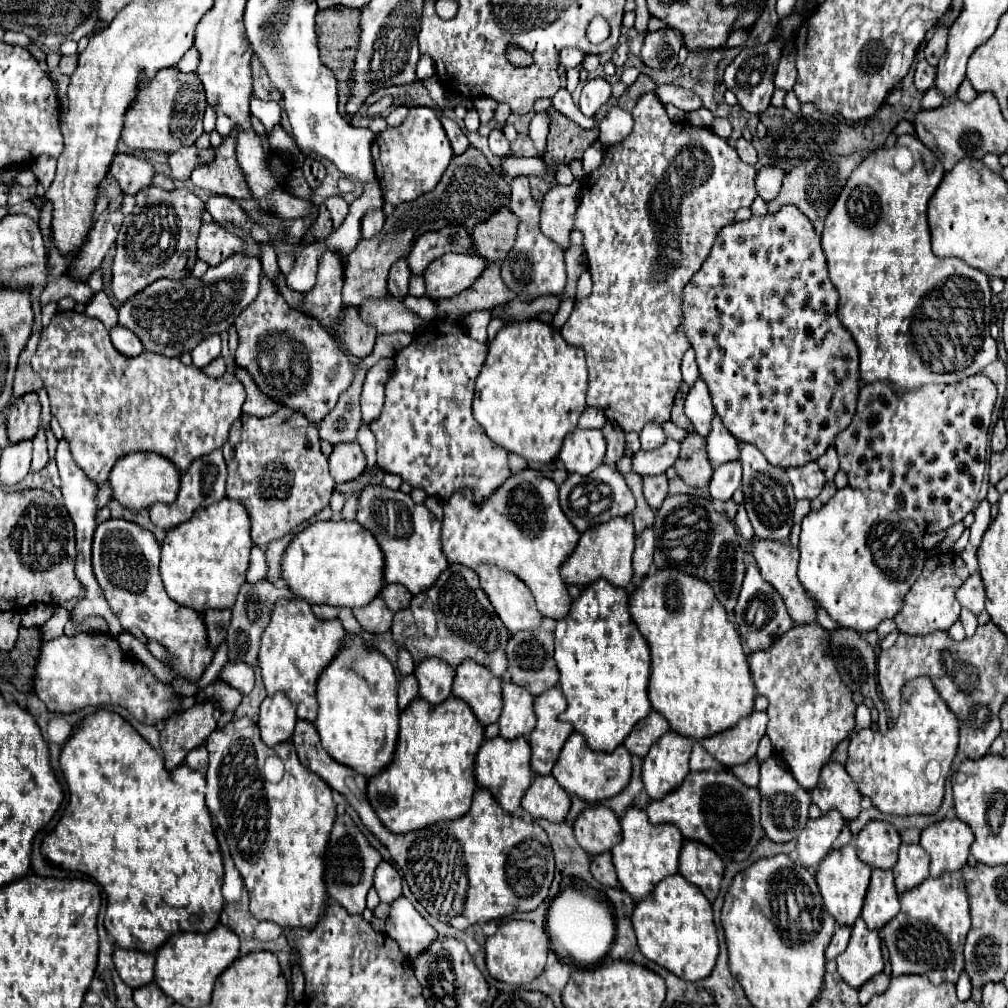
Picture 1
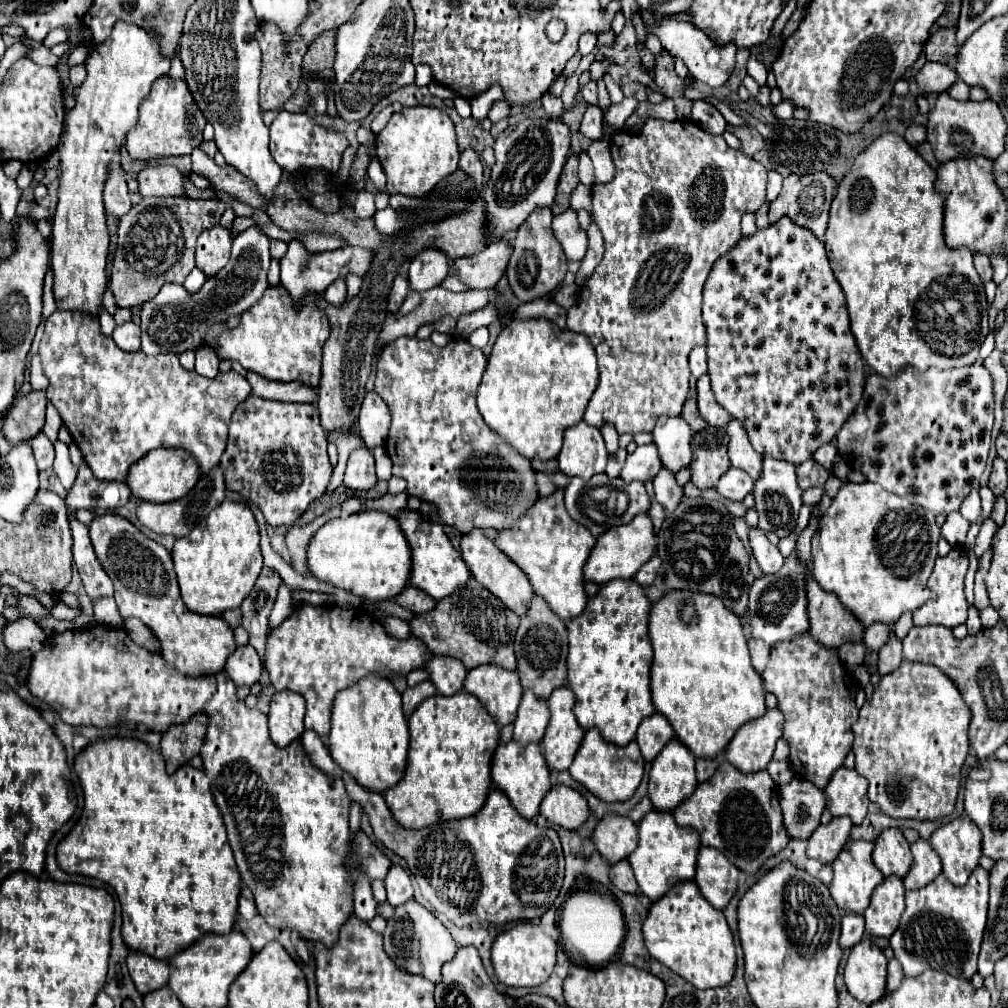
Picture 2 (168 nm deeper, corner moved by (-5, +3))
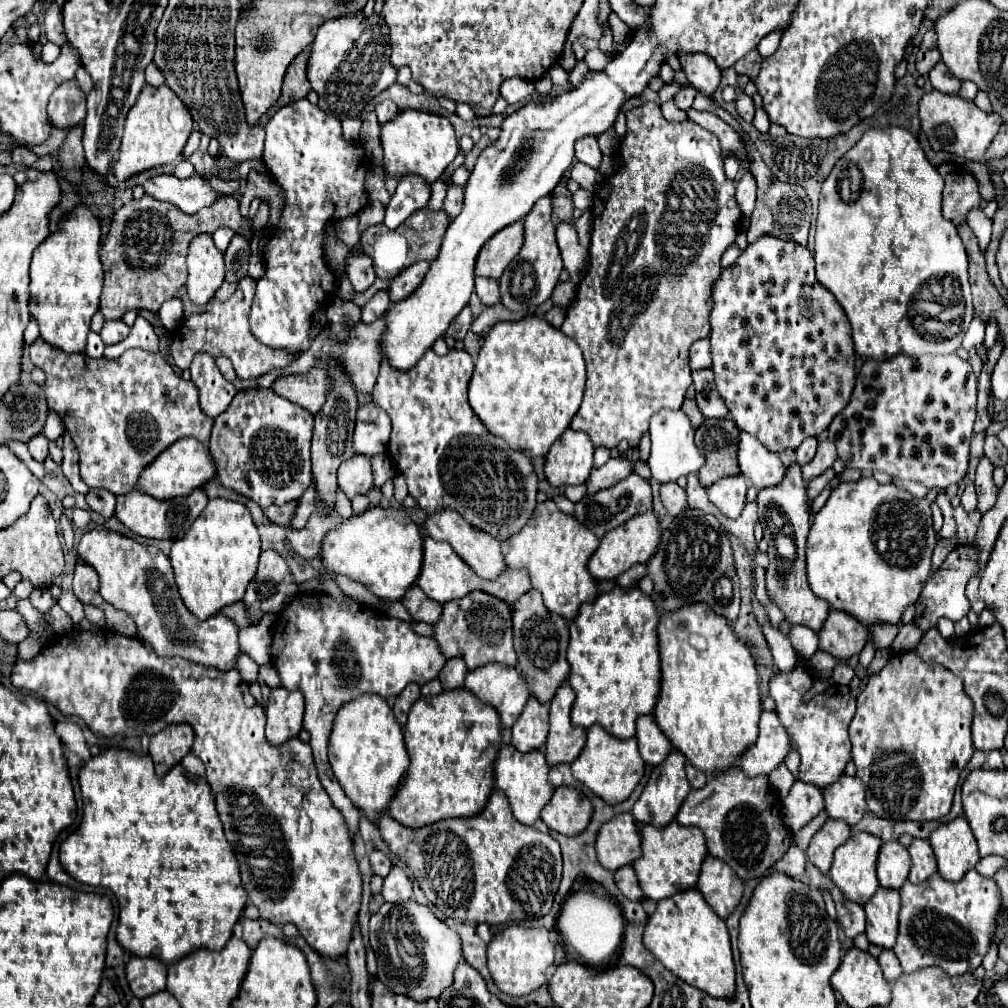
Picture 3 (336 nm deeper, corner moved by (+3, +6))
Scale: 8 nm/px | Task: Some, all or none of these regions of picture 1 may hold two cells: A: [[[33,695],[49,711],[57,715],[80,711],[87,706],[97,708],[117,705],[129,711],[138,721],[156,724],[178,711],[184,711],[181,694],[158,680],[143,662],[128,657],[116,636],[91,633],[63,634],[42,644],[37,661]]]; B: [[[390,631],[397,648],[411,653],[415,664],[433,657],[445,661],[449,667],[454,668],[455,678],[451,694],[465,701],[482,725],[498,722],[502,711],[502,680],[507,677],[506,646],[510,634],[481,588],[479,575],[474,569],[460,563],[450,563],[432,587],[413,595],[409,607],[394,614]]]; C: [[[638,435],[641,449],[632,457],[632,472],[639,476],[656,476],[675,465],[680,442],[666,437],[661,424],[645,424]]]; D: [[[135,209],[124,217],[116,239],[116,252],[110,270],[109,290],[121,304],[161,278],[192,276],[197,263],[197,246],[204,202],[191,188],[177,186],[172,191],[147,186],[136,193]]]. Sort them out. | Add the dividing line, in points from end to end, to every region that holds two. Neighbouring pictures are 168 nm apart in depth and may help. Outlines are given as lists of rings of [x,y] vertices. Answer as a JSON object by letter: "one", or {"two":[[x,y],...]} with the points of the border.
{"A":"one","B":{"two":[[454,668],[463,659],[472,658],[485,666],[495,676],[502,679]]},"C":{"two":[[667,437],[660,446],[652,450],[641,449]]},"D":"one"}

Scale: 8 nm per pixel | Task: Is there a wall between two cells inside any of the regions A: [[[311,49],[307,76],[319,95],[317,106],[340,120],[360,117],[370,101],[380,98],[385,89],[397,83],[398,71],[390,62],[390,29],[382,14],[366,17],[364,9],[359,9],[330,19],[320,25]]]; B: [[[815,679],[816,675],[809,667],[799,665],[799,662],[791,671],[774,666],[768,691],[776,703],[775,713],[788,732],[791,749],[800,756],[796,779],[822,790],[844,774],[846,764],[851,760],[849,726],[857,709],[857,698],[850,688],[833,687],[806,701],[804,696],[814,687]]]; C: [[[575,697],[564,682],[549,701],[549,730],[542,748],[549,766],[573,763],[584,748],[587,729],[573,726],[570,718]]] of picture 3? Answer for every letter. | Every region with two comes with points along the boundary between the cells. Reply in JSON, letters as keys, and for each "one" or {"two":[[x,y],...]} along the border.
{"A":"one","B":"one","C":"one"}

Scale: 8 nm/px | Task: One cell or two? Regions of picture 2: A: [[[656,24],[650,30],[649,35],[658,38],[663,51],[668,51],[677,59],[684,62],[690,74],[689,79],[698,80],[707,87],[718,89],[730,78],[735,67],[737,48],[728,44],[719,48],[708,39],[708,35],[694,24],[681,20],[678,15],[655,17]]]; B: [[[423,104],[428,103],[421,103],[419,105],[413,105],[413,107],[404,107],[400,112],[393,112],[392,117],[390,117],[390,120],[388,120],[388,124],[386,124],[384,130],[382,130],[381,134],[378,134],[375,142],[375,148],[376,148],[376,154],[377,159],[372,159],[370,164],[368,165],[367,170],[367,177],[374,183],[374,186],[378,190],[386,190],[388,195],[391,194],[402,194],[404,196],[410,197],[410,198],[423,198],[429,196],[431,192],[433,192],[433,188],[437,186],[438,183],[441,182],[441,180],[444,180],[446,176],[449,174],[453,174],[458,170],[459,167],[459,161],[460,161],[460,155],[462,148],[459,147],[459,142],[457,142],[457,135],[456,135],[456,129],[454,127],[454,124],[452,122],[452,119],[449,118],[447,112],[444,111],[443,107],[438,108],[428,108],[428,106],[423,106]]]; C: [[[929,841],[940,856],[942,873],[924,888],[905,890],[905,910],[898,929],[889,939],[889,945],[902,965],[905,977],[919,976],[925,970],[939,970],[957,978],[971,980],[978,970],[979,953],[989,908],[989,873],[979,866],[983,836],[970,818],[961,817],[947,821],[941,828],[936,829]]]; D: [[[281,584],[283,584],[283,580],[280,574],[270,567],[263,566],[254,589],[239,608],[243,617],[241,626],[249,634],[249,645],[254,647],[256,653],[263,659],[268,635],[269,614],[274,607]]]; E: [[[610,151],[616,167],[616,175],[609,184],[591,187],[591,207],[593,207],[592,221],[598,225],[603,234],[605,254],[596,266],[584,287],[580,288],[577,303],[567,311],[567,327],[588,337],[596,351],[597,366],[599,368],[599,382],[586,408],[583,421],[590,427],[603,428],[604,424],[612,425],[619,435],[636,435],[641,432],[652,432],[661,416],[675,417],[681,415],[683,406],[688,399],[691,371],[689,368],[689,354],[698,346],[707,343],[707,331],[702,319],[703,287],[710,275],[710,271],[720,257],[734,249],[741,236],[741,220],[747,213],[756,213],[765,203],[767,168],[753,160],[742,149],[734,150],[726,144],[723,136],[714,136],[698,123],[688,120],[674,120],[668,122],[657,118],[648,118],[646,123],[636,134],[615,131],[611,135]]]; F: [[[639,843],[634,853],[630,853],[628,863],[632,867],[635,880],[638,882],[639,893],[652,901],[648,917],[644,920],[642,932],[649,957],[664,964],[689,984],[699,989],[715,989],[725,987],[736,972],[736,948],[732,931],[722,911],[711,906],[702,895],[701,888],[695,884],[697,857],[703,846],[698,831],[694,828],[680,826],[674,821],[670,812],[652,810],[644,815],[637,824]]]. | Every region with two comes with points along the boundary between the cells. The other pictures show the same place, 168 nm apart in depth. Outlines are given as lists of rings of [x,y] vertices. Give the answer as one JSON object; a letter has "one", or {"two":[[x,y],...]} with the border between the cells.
{"A":"one","B":{"two":[[376,159],[379,161],[385,175],[385,188]]},"C":{"two":[[978,866],[969,874],[967,881],[961,885],[956,885],[941,874]]},"D":"one","E":"one","F":{"two":[[692,881],[687,880],[676,883],[652,903]]}}

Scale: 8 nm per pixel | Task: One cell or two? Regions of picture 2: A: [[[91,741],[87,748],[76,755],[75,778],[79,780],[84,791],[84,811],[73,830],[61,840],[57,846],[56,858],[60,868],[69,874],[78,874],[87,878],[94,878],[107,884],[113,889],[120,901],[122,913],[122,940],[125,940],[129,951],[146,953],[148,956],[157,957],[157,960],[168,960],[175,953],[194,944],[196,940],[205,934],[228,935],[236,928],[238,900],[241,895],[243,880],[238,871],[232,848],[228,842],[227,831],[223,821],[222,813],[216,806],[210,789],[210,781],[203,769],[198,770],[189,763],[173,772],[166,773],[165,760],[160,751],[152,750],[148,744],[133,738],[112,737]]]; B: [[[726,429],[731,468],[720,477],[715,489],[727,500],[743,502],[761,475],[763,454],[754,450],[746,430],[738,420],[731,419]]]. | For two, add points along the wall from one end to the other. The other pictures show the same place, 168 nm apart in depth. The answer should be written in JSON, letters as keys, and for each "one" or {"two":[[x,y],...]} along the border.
{"A":"one","B":{"two":[[731,467],[738,467],[745,471],[754,481]]}}

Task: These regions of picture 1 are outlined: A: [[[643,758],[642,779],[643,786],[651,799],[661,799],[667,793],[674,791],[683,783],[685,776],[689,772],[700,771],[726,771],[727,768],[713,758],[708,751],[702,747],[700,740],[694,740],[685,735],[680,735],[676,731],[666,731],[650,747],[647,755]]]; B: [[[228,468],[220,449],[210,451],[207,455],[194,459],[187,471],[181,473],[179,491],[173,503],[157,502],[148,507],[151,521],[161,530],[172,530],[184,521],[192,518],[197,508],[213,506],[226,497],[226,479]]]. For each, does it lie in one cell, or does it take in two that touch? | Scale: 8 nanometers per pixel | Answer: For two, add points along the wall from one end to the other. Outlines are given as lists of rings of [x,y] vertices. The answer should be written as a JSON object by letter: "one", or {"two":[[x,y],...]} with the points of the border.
{"A":{"two":[[694,740],[689,756],[690,771]]},"B":"one"}

